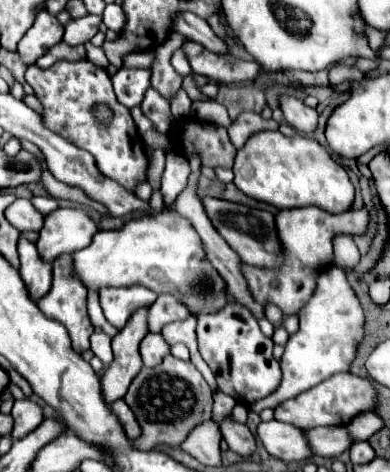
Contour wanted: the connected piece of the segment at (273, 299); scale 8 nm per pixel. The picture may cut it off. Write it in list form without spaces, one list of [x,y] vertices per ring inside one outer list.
[[[300,207],[300,209],[282,209],[276,215],[278,235],[286,255],[286,267],[268,271],[252,265],[244,265],[244,277],[248,279],[250,291],[258,303],[276,303],[284,315],[298,313],[304,303],[312,297],[312,287],[316,283],[316,267],[328,267],[334,257],[332,237],[336,233],[358,235],[364,233],[368,225],[368,211],[344,211],[344,213],[328,213],[320,207]]]

